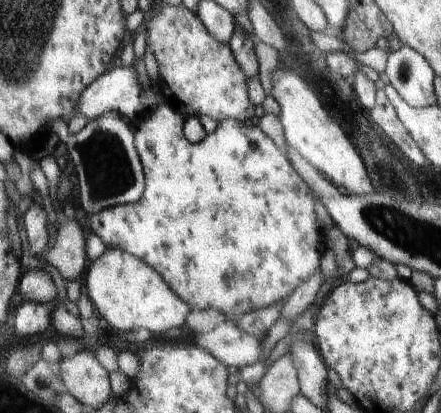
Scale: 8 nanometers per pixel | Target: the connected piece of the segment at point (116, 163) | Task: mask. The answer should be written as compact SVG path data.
M111 111L91 119L80 132L67 134L67 128L57 129L65 144L79 180L79 203L85 215L97 214L105 208L135 204L145 192L145 174L135 148L135 132L120 113Z

